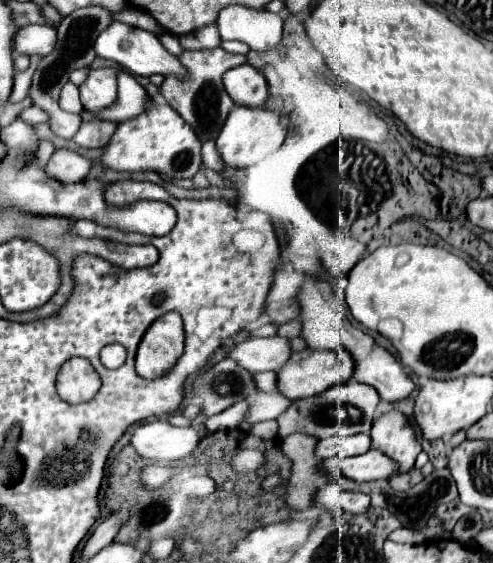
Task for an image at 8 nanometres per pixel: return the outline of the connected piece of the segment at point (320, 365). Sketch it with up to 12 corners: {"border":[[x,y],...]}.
{"border":[[305,348],[277,372],[289,400],[317,396],[353,376],[351,354]]}

